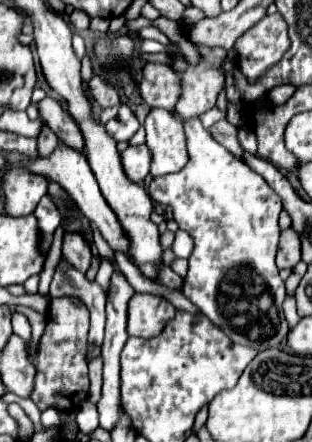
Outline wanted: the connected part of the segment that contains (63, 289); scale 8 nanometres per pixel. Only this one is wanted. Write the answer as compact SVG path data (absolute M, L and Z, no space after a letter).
M59 260L49 294L51 296L67 296L67 294L77 296L91 312L89 346L101 344L103 330L105 330L105 290L95 280L89 280L83 272L73 270L71 264Z

